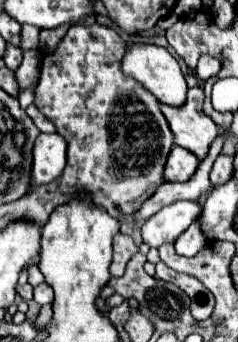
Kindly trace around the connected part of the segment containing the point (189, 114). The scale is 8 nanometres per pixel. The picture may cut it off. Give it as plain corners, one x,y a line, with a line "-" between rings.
200,87
188,89
188,101
182,107
170,107
170,105
160,105
162,115
166,117
172,133
174,133
174,143
192,151
200,161
206,157
210,145
214,143
214,139
220,135
218,125
204,113
204,91

